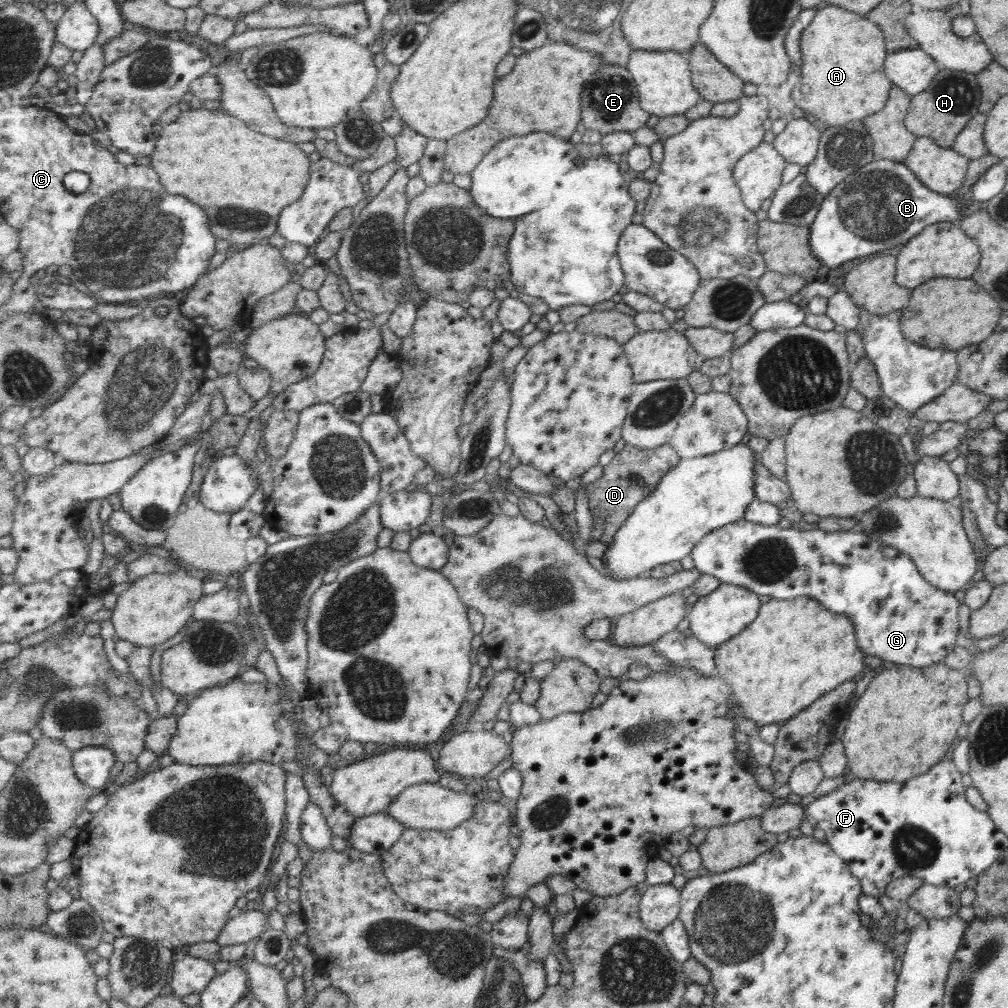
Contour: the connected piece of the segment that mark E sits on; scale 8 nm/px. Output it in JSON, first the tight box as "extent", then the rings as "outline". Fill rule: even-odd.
{"extent":[582,64,652,136],"outline":[[[604,64],[598,74],[586,84],[582,98],[584,125],[587,129],[598,130],[604,136],[618,132],[634,132],[646,127],[652,118],[641,105],[640,87],[629,67]]]}

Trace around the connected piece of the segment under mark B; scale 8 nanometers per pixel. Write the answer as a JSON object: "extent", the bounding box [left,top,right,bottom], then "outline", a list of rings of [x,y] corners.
{"extent":[809,158,966,271],"outline":[[[875,158],[873,162],[858,168],[825,197],[815,219],[810,224],[809,243],[816,259],[824,265],[824,271],[840,268],[844,263],[868,256],[874,252],[904,244],[916,236],[925,226],[944,221],[958,222],[962,207],[966,207],[963,198],[936,193],[922,184],[900,161]]]}

